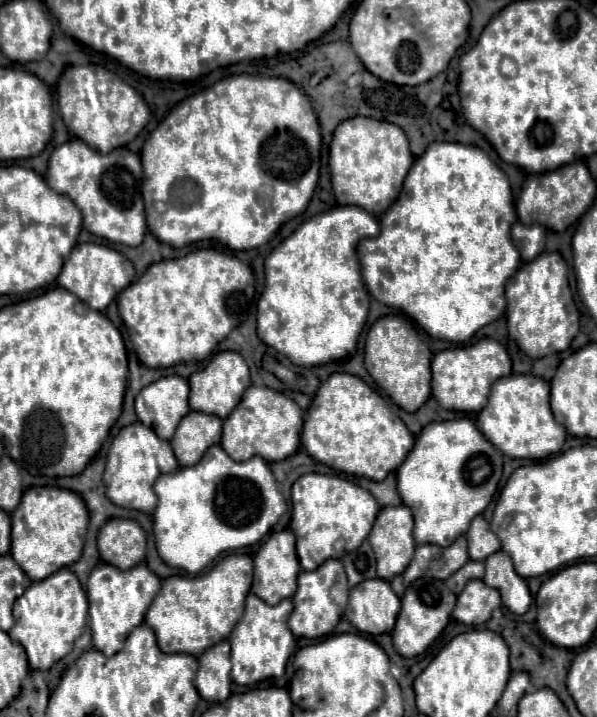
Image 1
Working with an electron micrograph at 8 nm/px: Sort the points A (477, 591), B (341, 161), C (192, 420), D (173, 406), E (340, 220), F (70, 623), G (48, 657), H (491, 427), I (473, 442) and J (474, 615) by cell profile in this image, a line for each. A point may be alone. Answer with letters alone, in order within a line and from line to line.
A J
B
C
D
E
F G
H
I

